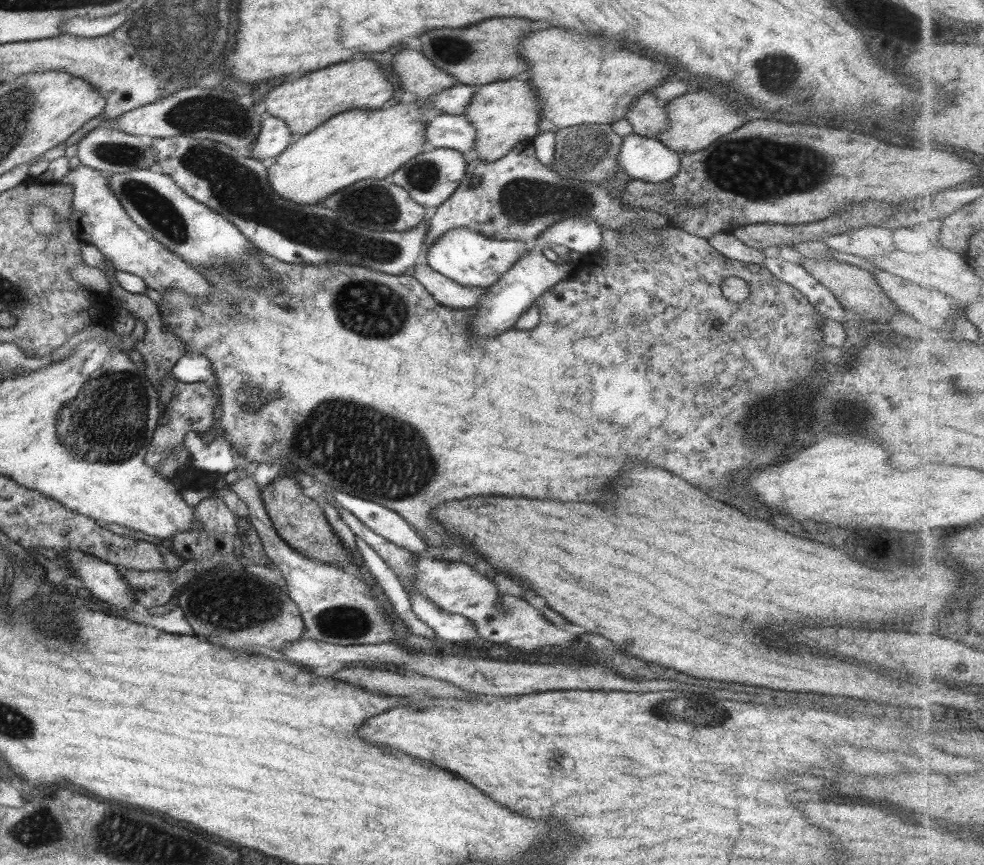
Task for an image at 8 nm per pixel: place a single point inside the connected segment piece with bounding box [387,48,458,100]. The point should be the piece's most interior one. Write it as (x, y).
(417, 75)

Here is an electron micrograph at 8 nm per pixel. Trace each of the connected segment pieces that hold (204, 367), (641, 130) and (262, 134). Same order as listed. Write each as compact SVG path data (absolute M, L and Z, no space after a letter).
M187 352L173 365L170 372L178 381L184 383L203 382L210 386L213 396L219 398L219 391L214 385L214 374L209 364L209 361L200 354Z
M651 92L636 98L626 110L624 119L631 125L632 132L644 137L654 137L669 126L664 106L659 106Z
M265 114L261 119L259 134L245 156L258 161L265 158L276 158L287 148L291 133L283 120Z

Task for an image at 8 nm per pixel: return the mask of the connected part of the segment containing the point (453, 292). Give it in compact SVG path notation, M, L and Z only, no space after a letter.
M420 261L415 264L412 278L425 288L437 304L454 309L471 309L479 303L479 299L487 293L486 288L469 288L459 286L457 282L445 278Z

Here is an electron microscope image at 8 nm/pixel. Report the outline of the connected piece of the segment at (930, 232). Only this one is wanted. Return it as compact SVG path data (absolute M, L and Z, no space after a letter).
M942 220L925 221L911 228L905 227L892 230L893 244L899 251L918 253L925 249L933 250L940 242Z

